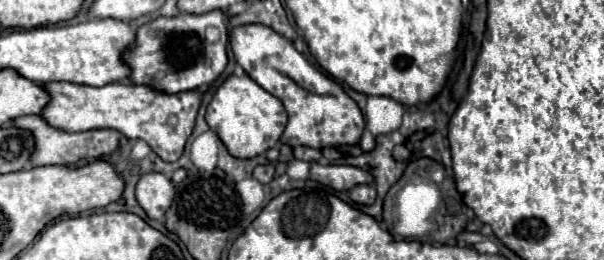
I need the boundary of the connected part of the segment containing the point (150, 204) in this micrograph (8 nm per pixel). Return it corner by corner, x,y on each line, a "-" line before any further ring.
149,172
137,184
137,202
151,220
163,220
175,196
175,186
163,174

